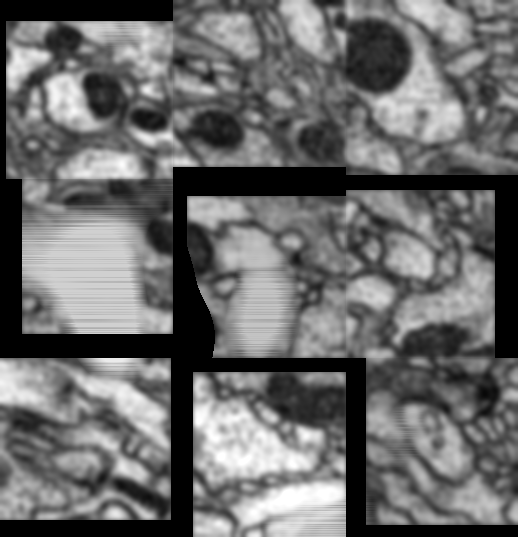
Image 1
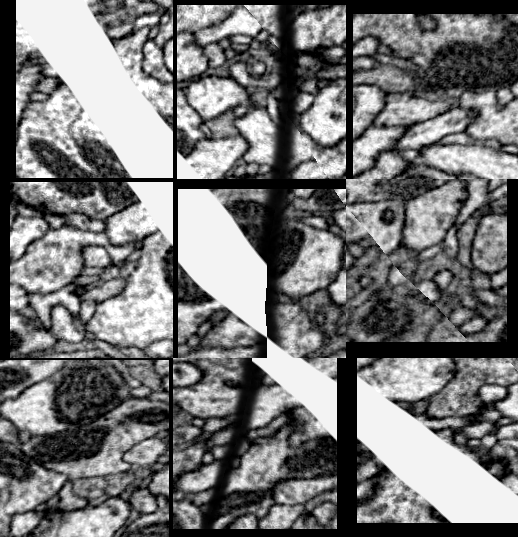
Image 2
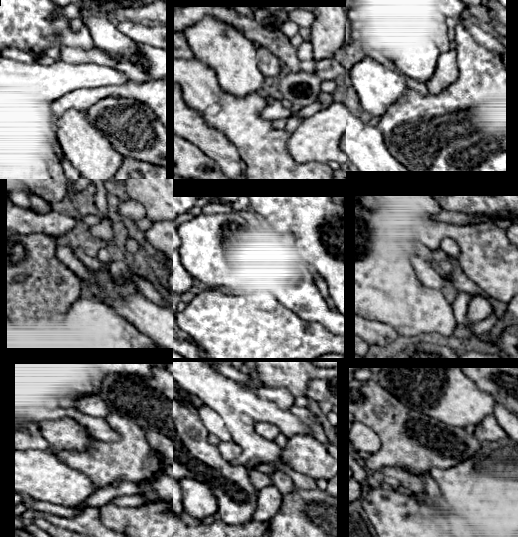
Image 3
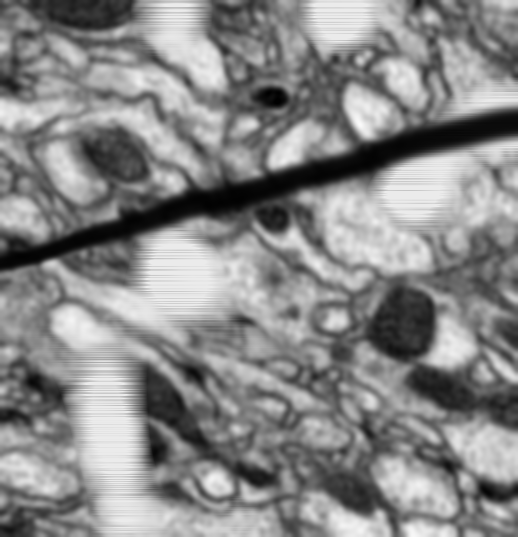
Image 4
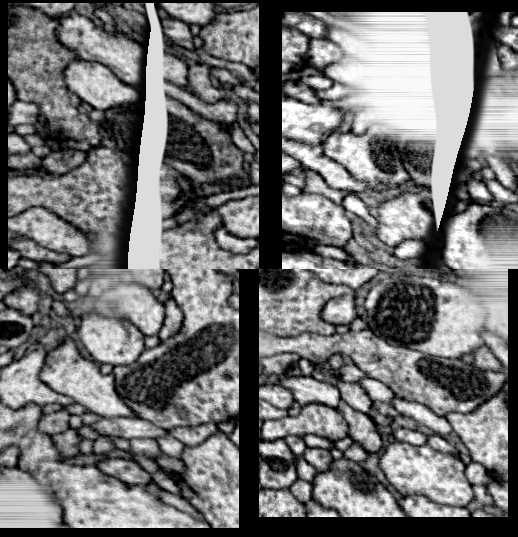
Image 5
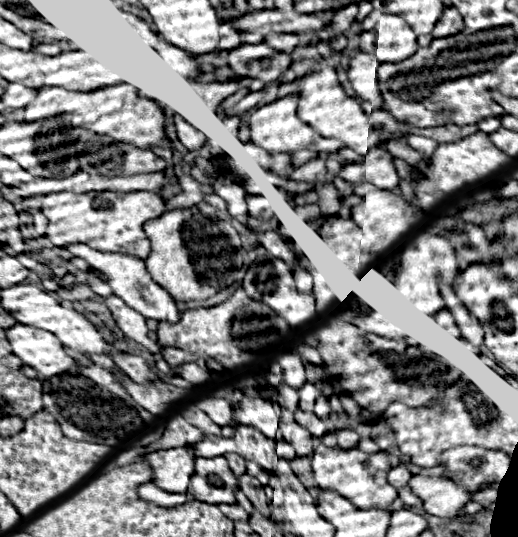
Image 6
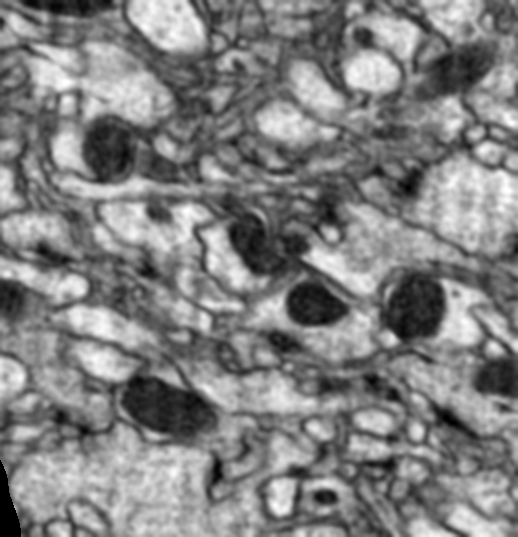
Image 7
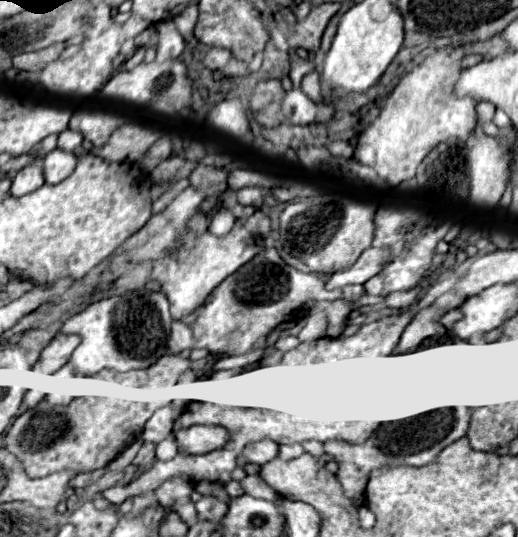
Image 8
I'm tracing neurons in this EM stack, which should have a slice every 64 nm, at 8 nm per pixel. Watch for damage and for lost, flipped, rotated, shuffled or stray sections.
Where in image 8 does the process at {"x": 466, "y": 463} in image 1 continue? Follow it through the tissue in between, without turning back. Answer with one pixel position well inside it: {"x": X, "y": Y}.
{"x": 363, "y": 48}

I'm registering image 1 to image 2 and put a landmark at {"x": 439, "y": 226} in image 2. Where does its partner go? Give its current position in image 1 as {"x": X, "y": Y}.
{"x": 292, "y": 28}

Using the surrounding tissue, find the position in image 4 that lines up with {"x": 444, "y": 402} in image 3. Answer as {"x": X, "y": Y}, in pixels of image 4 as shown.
{"x": 437, "y": 351}

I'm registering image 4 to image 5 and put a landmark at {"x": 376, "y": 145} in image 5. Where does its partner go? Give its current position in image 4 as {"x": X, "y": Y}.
{"x": 78, "y": 147}

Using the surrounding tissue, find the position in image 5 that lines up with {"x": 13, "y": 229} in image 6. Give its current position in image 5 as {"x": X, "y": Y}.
{"x": 343, "y": 237}

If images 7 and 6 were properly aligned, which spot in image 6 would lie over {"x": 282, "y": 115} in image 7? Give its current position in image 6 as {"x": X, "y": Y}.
{"x": 280, "y": 124}

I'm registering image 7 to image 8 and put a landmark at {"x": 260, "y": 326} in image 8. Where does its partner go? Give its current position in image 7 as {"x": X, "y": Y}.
{"x": 318, "y": 344}

